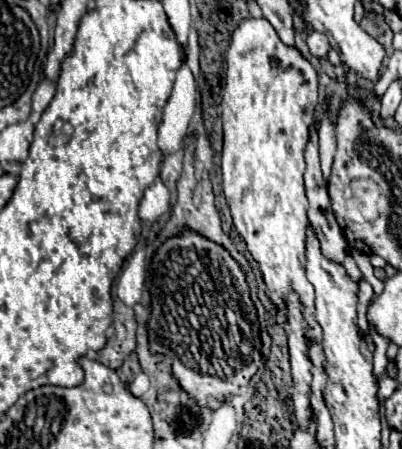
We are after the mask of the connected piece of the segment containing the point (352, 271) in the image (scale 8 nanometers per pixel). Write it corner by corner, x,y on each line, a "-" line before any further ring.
348,253
348,261
344,261
344,269
346,269
348,277
350,277
354,283
360,283
360,281
362,281
362,273
360,273
358,265
354,263
354,259
352,259
350,253

